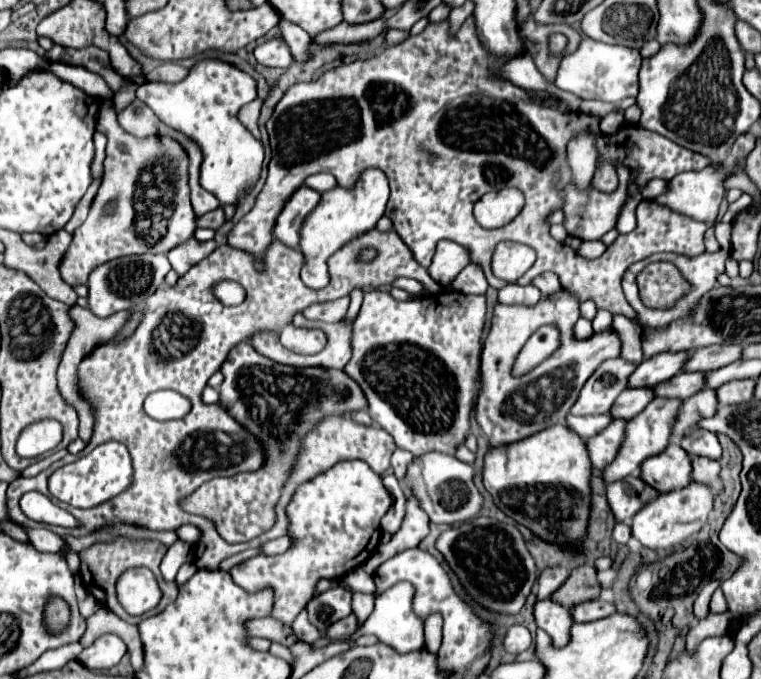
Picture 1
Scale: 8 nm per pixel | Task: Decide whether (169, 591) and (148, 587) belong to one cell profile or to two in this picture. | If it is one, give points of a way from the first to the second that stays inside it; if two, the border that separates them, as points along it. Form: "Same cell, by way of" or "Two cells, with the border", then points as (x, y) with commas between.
Two cells, with the border (142, 614), (149, 612), (160, 603), (161, 590), (159, 589), (159, 582), (156, 580), (154, 573), (147, 568), (141, 567), (127, 570)

